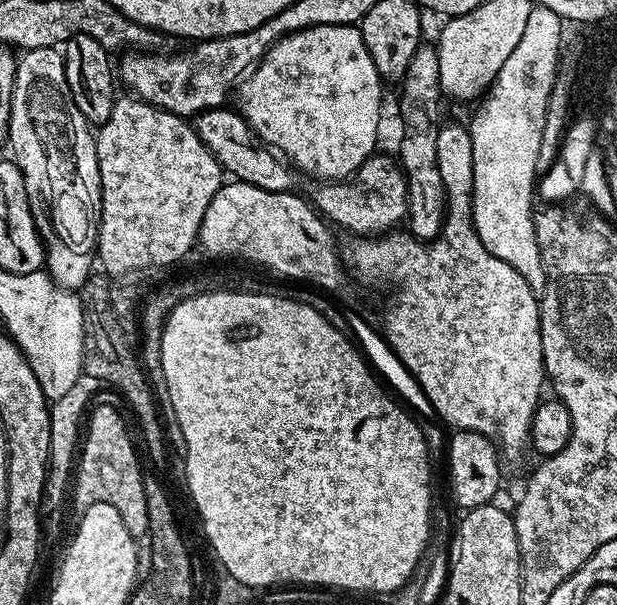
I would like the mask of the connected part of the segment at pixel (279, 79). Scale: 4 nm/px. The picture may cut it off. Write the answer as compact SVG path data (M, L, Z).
M325 24L324 26L310 26L304 30L293 32L282 38L277 44L273 44L267 50L267 55L261 61L255 63L250 73L238 83L237 98L239 94L239 103L237 103L237 109L243 115L243 119L251 126L253 133L262 142L266 142L268 146L278 151L300 175L308 174L311 178L319 178L315 180L338 182L350 179L363 167L365 160L376 153L375 141L379 138L379 117L383 114L383 90L379 85L381 85L379 73L369 56L369 48L365 48L363 31L358 25Z

